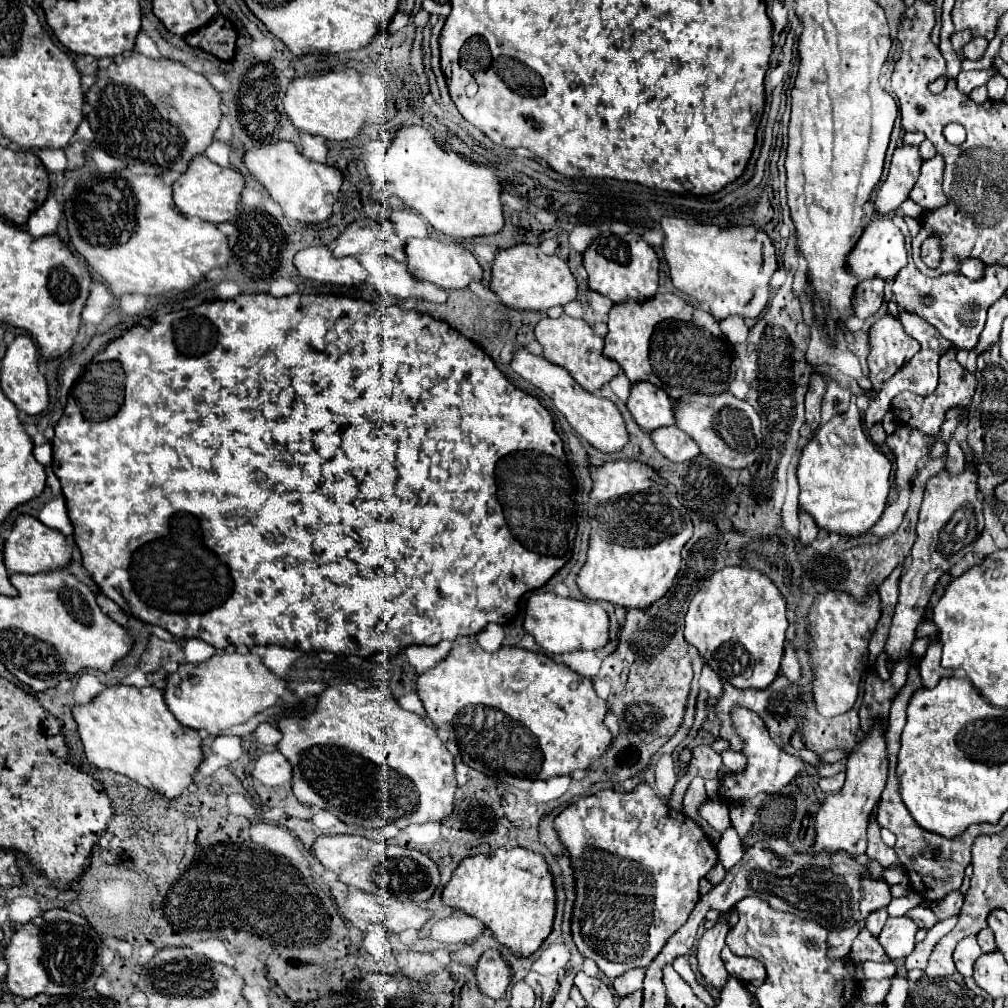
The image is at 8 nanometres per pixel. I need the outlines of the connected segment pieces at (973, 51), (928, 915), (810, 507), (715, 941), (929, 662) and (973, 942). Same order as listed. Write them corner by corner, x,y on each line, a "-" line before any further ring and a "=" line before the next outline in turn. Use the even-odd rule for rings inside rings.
975,37
975,39
971,39
971,41
963,47
963,55
965,55
967,59
971,59
971,61
977,61
977,59
981,59
985,47
989,47
989,41
983,39
983,37
=
917,905
917,907
909,909
905,915
911,917
919,927
925,927
925,929
929,929
929,927
933,927
933,925
937,923
937,917
935,917
933,911
927,909
927,907
919,907
919,905
=
851,407
847,413
837,413
829,423
819,427
813,439
803,447
797,465
797,479
801,487
799,509
807,511
815,519
817,527
825,531
863,535
879,521
885,509
891,487
889,477
889,459
865,437
859,411
=
721,913
717,923
711,929
703,931
699,945
697,945
697,961
699,961
697,969
703,975
705,983
717,991
721,991
725,987
727,977
729,977
729,973
727,973
727,969
719,957
721,949
725,947
725,937
729,931
727,915
729,913
=
933,643
929,645
925,657
921,659
919,663
919,669
921,669
921,679
923,679
923,685
937,685
939,679
943,677
951,677
953,671
947,671
941,667
939,663
941,659
941,649
939,649
939,643
=
973,935
971,937
965,937
963,941
957,943
955,953
953,953
953,959
955,959
957,971
965,979
969,979
973,975
973,963
977,961
979,955
981,955
981,947
977,945
977,939

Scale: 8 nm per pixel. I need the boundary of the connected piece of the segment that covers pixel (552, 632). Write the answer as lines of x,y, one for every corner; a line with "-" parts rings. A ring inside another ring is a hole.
533,593
525,603
523,629
535,637
547,653
567,653
575,649
601,649
609,641
609,617
607,611
595,601
581,601
573,597
561,597
557,593

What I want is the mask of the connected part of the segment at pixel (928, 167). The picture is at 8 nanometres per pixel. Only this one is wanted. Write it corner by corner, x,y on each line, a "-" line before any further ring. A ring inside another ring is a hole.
939,155
923,161
923,165
921,165
919,179
909,197
923,209
935,209
935,207
943,205
943,197
945,197
941,191
943,167
945,167
945,161

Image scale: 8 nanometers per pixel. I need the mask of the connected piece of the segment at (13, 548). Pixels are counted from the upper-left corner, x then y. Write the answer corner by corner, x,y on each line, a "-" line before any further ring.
19,515
11,527
9,537
3,545
3,561
9,573
41,573
41,571
55,571
69,563
71,559
71,545
63,533
45,527
39,519
31,515

